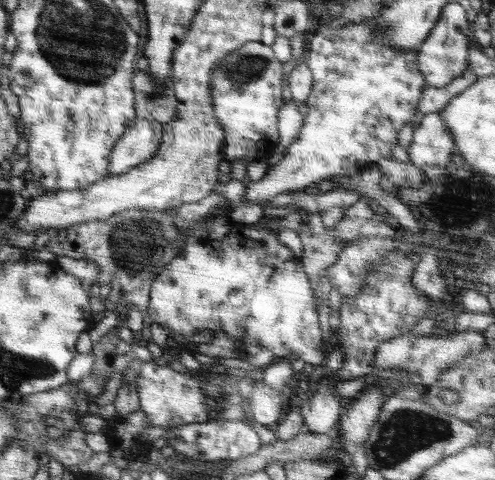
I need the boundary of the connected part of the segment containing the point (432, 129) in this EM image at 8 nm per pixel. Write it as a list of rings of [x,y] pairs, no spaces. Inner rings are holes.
[[[428,113],[415,126],[407,152],[411,165],[422,169],[426,165],[447,166],[453,154],[458,153],[458,146],[440,113]]]

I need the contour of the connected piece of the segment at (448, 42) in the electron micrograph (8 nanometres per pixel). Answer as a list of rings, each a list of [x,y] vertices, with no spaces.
[[[450,2],[442,8],[440,18],[430,34],[424,39],[418,50],[418,69],[424,75],[428,85],[444,88],[456,78],[462,77],[468,67],[468,40],[472,24],[468,22],[466,12],[459,2]]]

